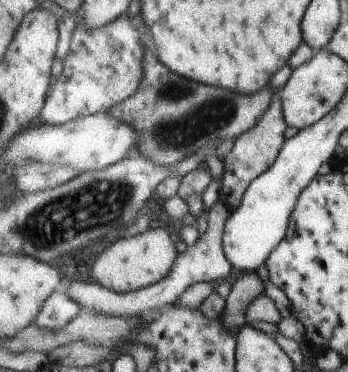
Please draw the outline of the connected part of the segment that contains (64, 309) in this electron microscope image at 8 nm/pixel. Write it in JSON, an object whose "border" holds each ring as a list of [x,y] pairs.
{"border":[[[55,291],[43,304],[35,324],[54,331],[65,328],[78,316],[81,307],[69,296]]]}

